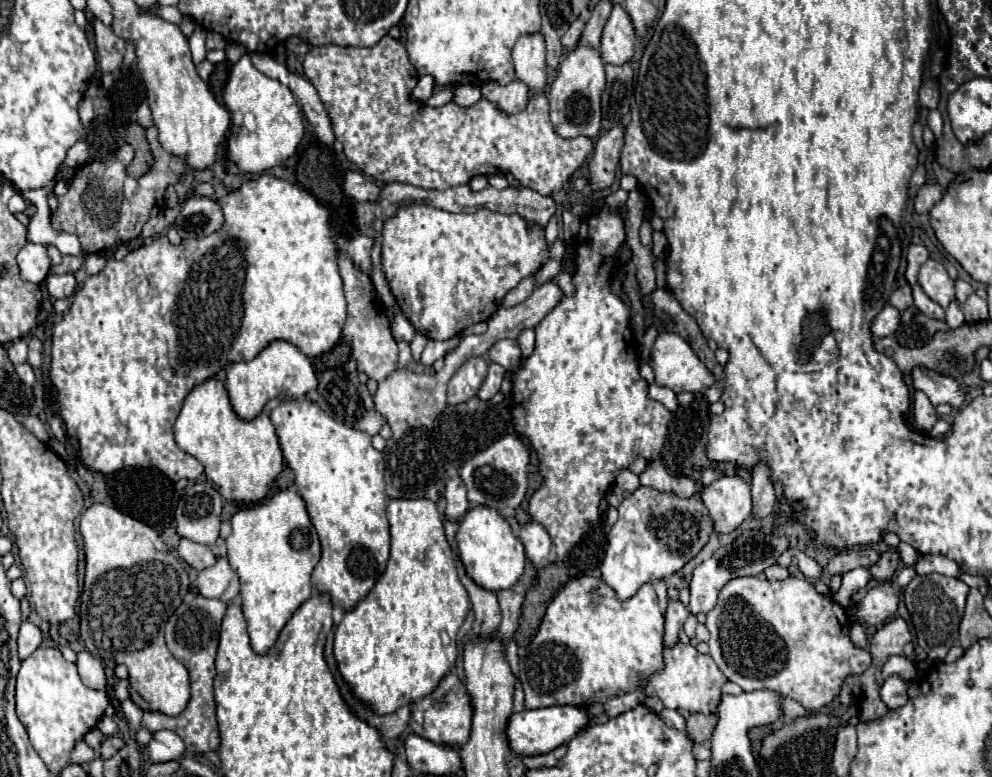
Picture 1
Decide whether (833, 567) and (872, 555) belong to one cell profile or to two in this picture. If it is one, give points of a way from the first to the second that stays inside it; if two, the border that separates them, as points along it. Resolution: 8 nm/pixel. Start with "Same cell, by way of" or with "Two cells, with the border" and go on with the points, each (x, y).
Same cell, by way of (863, 553)

